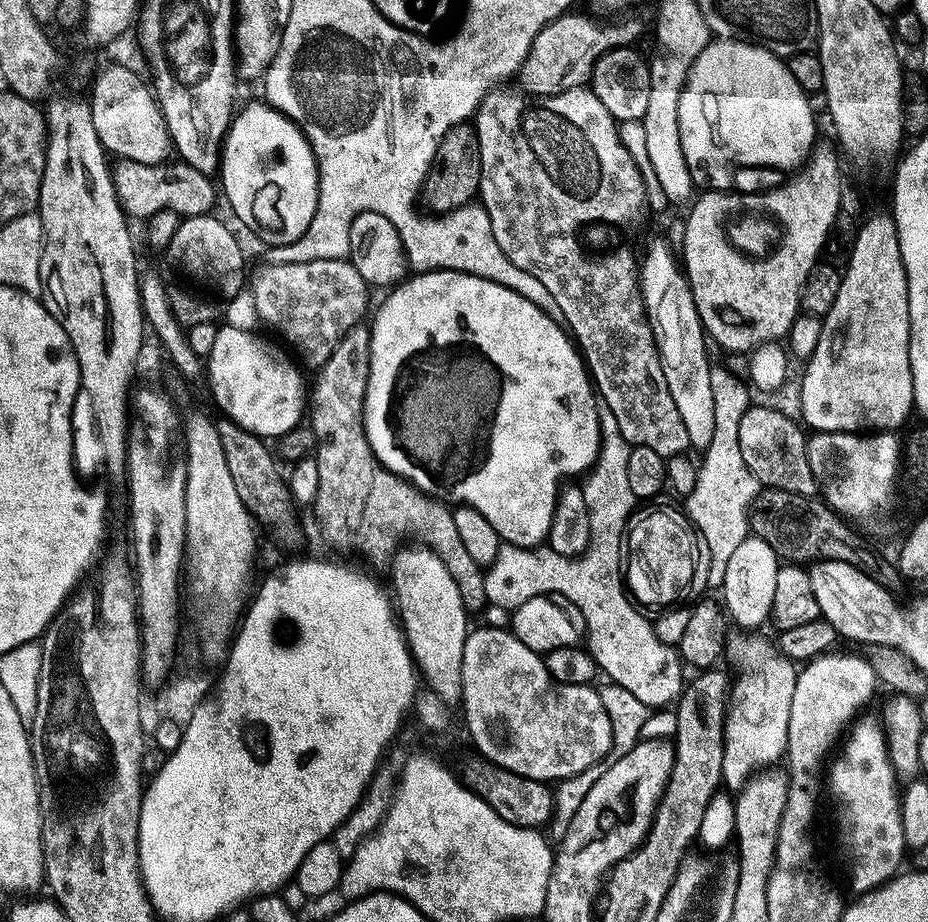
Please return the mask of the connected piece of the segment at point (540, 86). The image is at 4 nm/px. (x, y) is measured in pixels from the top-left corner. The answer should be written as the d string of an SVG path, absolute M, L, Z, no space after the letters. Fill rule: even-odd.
M575 12L565 13L554 23L539 32L534 46L518 73L518 81L531 95L557 96L570 90L587 87L592 80L594 66L608 52L618 48L635 47L647 35L646 22L638 16L629 15L627 22L603 27L600 23Z

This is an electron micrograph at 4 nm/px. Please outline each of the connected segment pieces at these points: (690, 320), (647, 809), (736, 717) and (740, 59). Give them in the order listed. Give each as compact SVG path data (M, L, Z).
M664 238L652 240L645 246L638 271L640 292L644 295L644 311L648 313L648 321L656 339L666 384L686 425L692 448L700 451L700 454L707 453L713 444L714 428L718 424L712 389L714 364L710 362L710 340L700 321L692 287L677 253Z
M642 739L636 748L630 750L620 760L613 759L607 765L608 773L601 775L597 784L590 790L600 804L604 804L604 796L608 800L620 800L620 796L628 796L627 803L632 804L632 812L636 812L636 820L640 816L656 817L656 808L664 797L664 788L672 773L676 761L676 749L667 739Z
M760 634L736 635L726 645L727 659L732 659L740 677L737 680L735 677L730 688L722 762L723 787L732 794L745 788L753 776L779 765L785 759L790 738L790 710L794 706L798 675L797 665L775 643L763 640Z
M717 39L709 44L688 75L680 107L682 150L690 166L693 185L700 187L701 184L701 189L713 192L732 192L736 175L747 168L773 168L787 174L803 168L818 144L816 116L808 100L811 100L809 93L794 82L787 63L759 44L743 39Z

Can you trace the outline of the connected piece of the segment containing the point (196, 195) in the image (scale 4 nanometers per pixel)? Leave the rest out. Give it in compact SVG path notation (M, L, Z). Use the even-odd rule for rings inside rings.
M120 160L115 165L113 182L116 183L117 197L120 199L120 207L123 208L125 217L133 221L136 219L147 222L162 210L176 212L181 218L210 216L217 211L215 209L216 196L218 200L217 185L215 188L209 177L194 170L190 165L183 162L176 163L171 166L153 166L139 164L133 160Z

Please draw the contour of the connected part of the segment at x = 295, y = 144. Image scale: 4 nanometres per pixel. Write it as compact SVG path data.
M261 102L261 104L252 104L249 108L242 107L235 113L235 120L228 132L228 136L224 140L224 151L220 158L219 179L224 179L224 188L222 184L222 196L228 199L228 204L232 207L232 212L261 240L264 244L272 244L273 249L284 248L288 244L298 242L306 234L306 230L310 230L310 226L314 222L314 218L318 214L318 206L320 205L320 167L316 161L314 150L310 146L310 142L302 134L302 130L290 117L277 112L271 104Z

